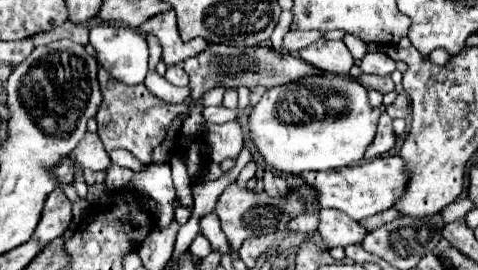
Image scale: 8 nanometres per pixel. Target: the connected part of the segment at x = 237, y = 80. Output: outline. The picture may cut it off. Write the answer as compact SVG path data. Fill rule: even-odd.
M211 44L205 52L187 58L183 62L185 72L189 74L191 82L189 82L189 90L191 90L191 100L195 100L197 104L193 106L191 114L201 118L203 106L201 106L201 98L207 90L219 86L219 84L231 84L231 88L239 88L239 86L265 86L265 88L273 88L285 82L295 82L303 76L309 74L321 74L317 68L309 66L307 62L303 62L301 58L295 58L291 54L275 54L271 48L235 48L235 46L225 46L225 44Z

